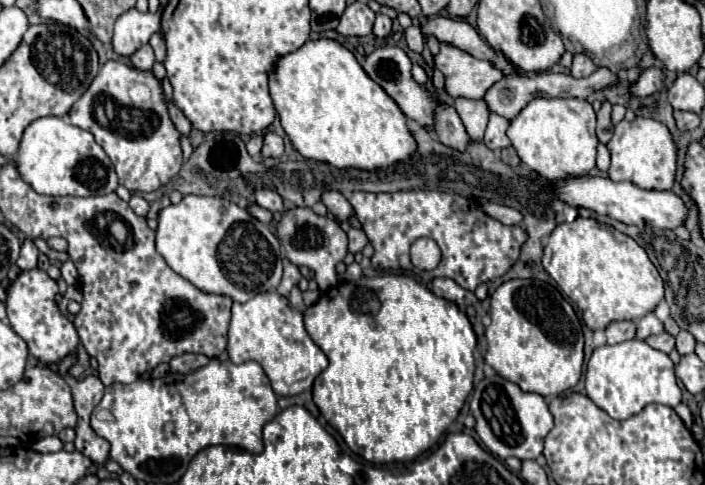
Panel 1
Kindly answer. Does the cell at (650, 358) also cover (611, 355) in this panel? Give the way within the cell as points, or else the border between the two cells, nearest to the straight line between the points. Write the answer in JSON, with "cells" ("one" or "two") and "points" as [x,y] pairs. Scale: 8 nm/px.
{"cells":"one","points":[[629,370]]}

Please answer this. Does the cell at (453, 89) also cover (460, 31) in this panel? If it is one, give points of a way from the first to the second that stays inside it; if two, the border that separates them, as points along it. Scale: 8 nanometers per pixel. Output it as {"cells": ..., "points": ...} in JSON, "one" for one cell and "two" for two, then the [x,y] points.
{"cells":"two","points":[[440,43],[460,48],[471,54],[471,56],[475,56],[475,58],[491,60],[506,75]]}

